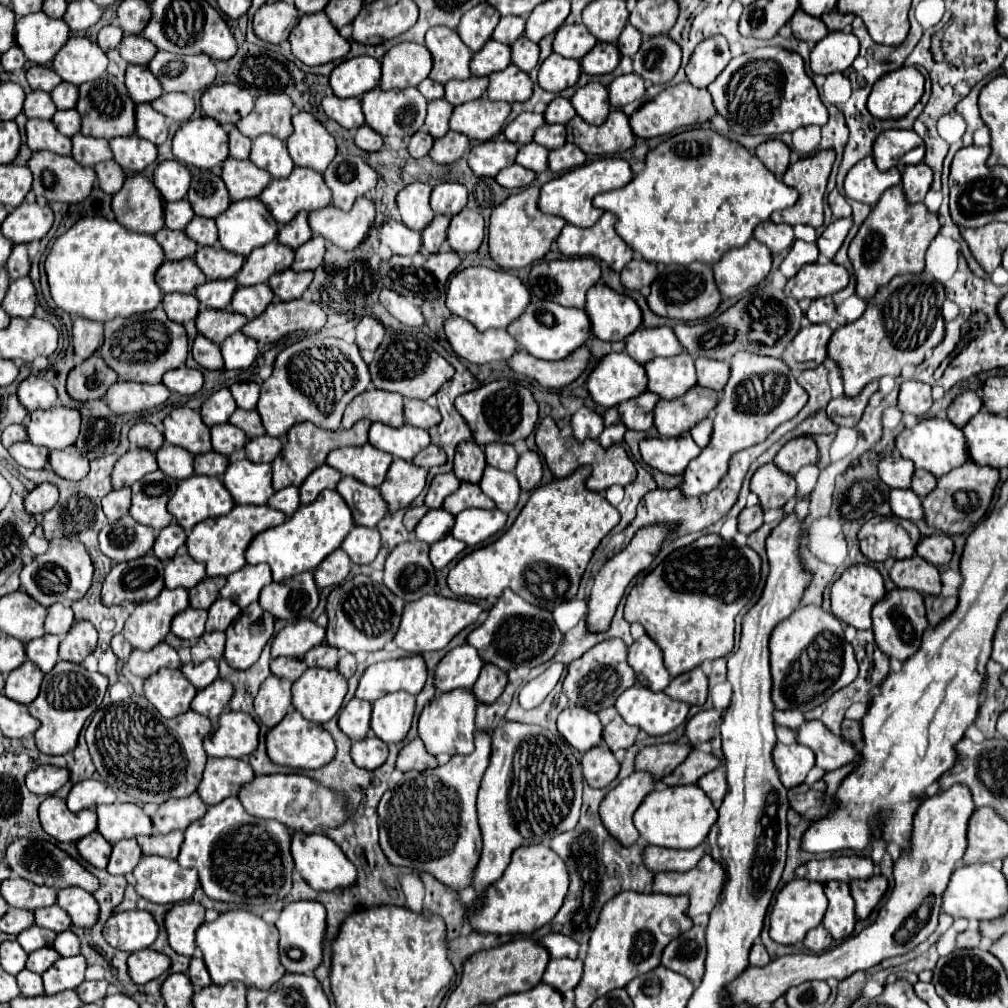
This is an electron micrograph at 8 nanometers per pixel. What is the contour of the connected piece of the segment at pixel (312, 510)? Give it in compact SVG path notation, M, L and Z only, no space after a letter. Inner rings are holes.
M324 490L320 498L316 498L312 504L300 506L292 518L288 518L278 528L266 530L264 534L258 534L252 540L252 546L248 546L246 562L248 564L260 564L266 562L272 568L274 582L282 582L298 572L314 570L330 552L340 548L342 540L352 530L352 512L348 510L344 498L336 490Z

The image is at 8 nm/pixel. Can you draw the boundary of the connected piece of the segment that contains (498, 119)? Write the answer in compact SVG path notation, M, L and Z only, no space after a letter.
M486 96L456 106L450 118L450 130L462 132L474 140L490 140L496 136L510 114L508 102L494 102Z

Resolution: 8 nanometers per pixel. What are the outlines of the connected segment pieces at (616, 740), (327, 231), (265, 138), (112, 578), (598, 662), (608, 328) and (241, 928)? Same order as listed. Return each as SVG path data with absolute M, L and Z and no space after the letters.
M616 716L606 728L604 728L604 740L612 752L620 748L630 748L636 742L638 726L626 724L620 716Z
M360 196L356 198L352 210L344 212L336 206L326 206L322 210L310 212L308 222L316 236L330 240L342 250L354 250L366 236L374 224L374 202Z
M262 134L252 142L250 160L258 168L270 172L272 178L286 178L286 176L290 176L290 172L294 168L286 142L274 138L270 134Z
M152 552L136 560L116 564L104 580L102 602L110 606L152 600L164 588L162 574L164 564Z
M610 638L590 648L582 658L570 662L568 674L564 678L564 694L568 696L568 700L592 712L612 706L614 700L636 680L636 674L632 674L632 668L626 662L626 654L628 648L624 646L624 642L620 642L618 638Z
M592 286L586 294L584 306L592 334L600 340L624 340L628 334L636 332L642 324L642 312L638 304L610 286Z
M228 910L222 912L216 920L204 922L196 930L196 944L204 954L204 962L212 982L218 986L240 980L248 988L256 986L260 990L268 990L286 972L278 960L276 926L266 924L260 916L248 910Z

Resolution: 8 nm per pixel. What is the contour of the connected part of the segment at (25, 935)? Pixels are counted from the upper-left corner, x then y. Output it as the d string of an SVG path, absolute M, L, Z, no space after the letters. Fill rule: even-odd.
M30 926L26 930L22 930L16 940L20 942L20 946L30 954L38 948L44 948L44 946L52 946L56 938L56 932L48 930L48 928L40 928L40 926Z

